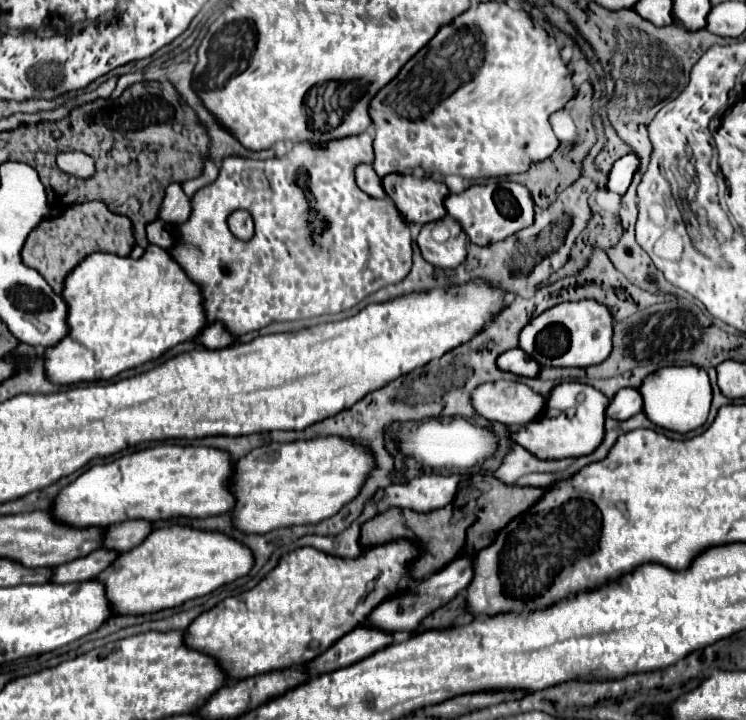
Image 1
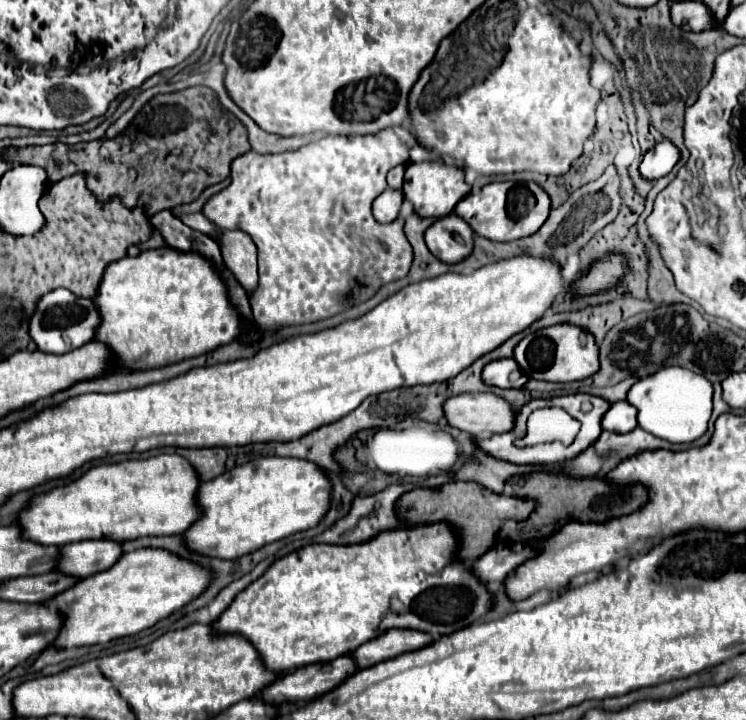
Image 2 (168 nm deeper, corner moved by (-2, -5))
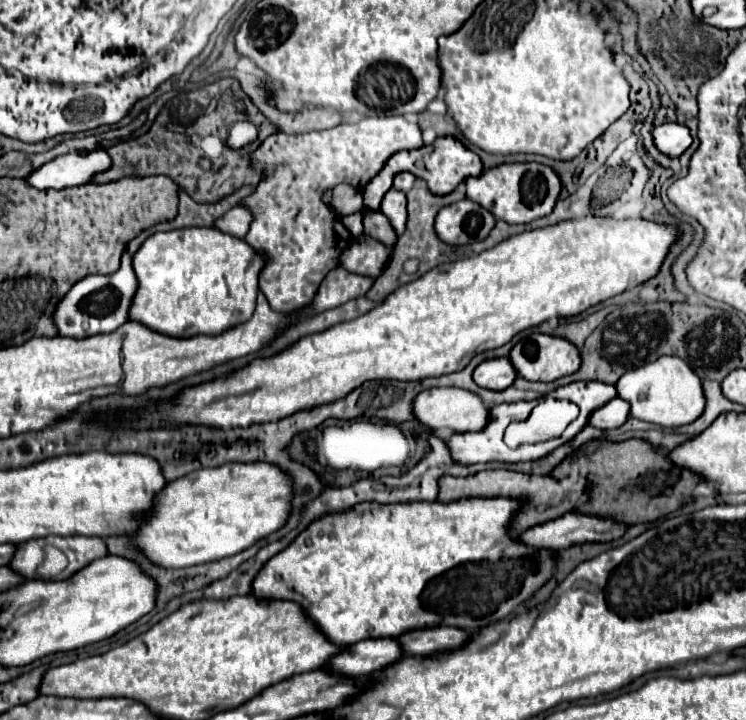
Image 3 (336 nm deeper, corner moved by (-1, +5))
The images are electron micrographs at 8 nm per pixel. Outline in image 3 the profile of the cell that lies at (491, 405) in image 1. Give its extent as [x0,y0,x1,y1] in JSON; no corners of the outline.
[412,387,486,433]

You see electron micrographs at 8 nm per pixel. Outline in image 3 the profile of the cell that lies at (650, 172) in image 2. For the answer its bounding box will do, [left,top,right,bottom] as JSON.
[654,123,692,157]

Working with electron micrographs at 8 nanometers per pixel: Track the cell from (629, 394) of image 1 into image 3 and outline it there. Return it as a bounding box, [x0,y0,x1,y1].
[588,397,630,431]

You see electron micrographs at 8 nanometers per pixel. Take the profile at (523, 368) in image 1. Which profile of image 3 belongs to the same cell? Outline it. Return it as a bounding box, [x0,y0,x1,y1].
[474,359,516,391]

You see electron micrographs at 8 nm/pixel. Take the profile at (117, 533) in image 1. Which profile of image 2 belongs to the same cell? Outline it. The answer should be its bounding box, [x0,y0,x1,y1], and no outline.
[59,539,123,577]

